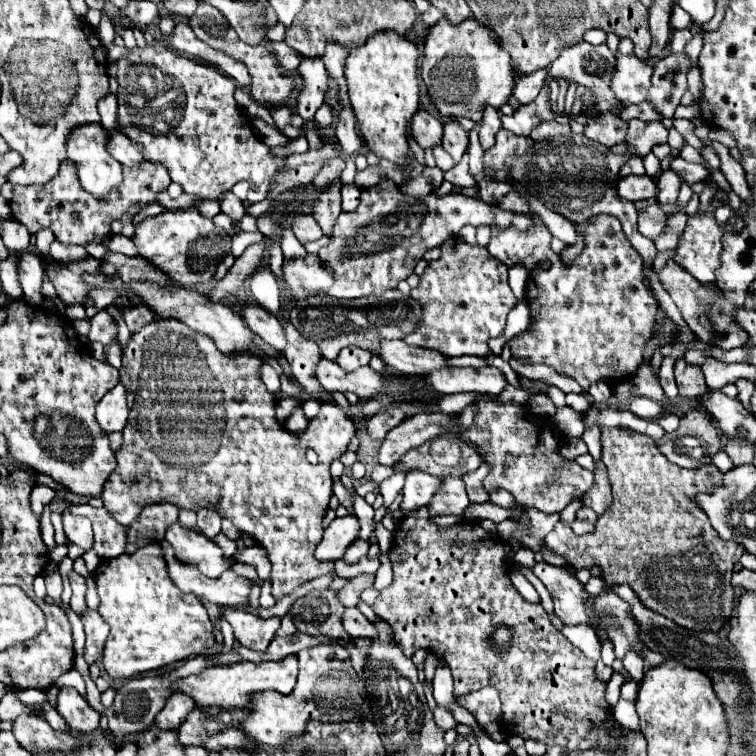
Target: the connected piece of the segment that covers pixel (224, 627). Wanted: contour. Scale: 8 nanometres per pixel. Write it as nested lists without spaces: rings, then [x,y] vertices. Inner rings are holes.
[[[221,619],[220,630],[223,631],[223,647],[221,647],[221,651],[229,651],[229,649],[233,649],[233,641],[235,641],[235,637],[233,637],[231,625],[229,625],[225,619]]]

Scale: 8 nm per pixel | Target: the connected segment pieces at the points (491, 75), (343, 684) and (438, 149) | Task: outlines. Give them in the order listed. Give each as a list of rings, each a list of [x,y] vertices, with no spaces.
[[[441,19],[429,29],[421,61],[421,79],[441,115],[467,117],[473,121],[481,121],[481,115],[477,113],[483,105],[499,109],[515,85],[511,57],[499,47],[499,39],[475,19],[467,19],[459,25]]]
[[[317,645],[297,653],[299,659],[299,681],[293,693],[282,695],[265,690],[251,695],[249,715],[237,727],[251,739],[265,745],[281,745],[291,737],[301,737],[309,719],[321,721],[353,721],[355,717],[371,715],[365,681],[355,673],[349,661],[349,653],[341,645]]]
[[[436,145],[433,148],[433,154],[434,154],[437,166],[443,172],[448,171],[455,165],[454,160],[445,150],[443,150],[443,148],[440,145]]]

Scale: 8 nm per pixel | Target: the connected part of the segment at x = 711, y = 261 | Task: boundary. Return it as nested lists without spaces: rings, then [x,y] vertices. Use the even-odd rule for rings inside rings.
[[[713,197],[705,211],[689,215],[675,249],[675,261],[701,283],[713,283],[715,269],[719,267],[719,253],[723,247],[719,235],[723,235],[723,229],[719,229],[715,221],[715,209],[721,205],[723,201]]]

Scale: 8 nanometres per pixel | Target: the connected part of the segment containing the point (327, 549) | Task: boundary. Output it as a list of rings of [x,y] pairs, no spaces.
[[[353,515],[335,517],[323,533],[323,541],[315,549],[319,561],[341,561],[349,545],[359,539],[359,521]]]

